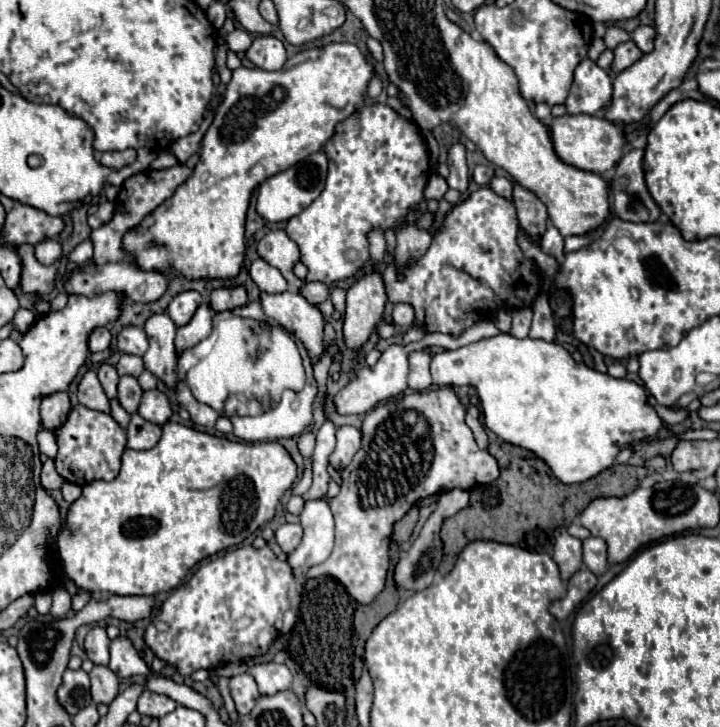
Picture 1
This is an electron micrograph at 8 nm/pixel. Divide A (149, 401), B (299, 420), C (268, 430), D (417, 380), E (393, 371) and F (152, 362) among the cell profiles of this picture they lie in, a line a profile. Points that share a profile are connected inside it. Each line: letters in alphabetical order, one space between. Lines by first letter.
A
B C
D
E
F

